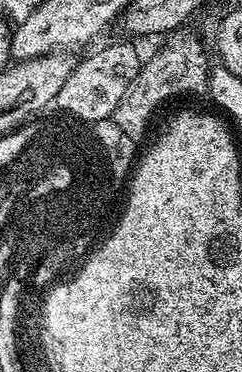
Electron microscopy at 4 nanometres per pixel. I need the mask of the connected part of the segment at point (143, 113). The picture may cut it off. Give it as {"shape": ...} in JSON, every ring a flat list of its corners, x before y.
{"shape":[[172,33,162,40,163,43,151,56,142,60,139,75,129,81,129,89,121,101,117,101,117,109,113,123,128,140,139,141,151,127,151,118,162,109,166,103,174,99,187,99,190,95,204,95,209,91,209,66,207,55,203,52,203,43,195,35]]}

